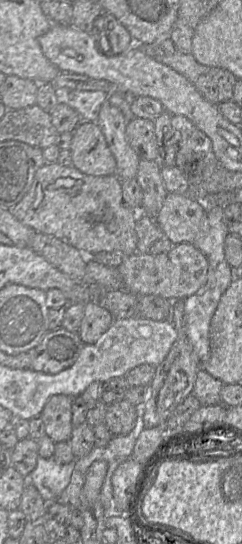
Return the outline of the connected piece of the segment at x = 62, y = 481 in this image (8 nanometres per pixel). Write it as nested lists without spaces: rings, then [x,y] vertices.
[[[39,456],[35,469],[28,476],[47,503],[57,501],[71,481],[75,461],[68,464],[58,463],[54,457]]]

